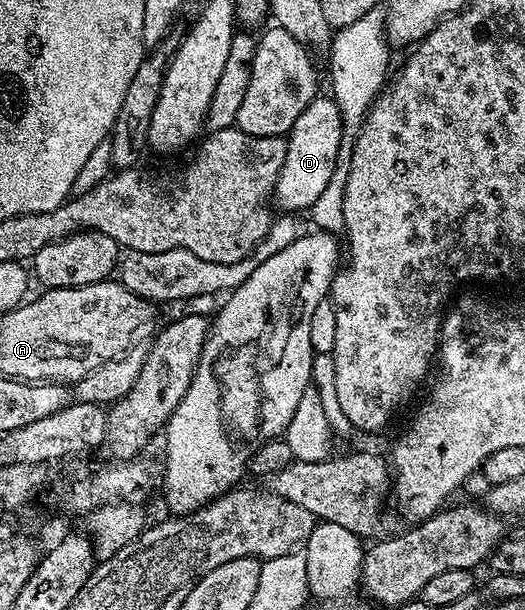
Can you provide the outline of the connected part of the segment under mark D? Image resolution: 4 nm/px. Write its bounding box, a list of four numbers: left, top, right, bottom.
[274,97,342,213]

